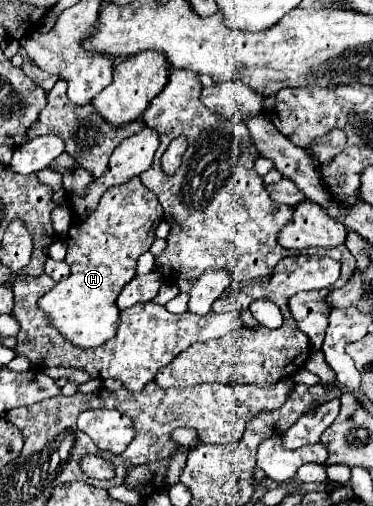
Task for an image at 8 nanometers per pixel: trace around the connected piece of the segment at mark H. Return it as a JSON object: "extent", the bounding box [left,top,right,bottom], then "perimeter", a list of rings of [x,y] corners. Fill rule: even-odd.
{"extent":[38,176,162,348],"perimeter":[[[134,176],[124,184],[110,186],[86,222],[70,228],[66,254],[70,276],[38,300],[50,326],[70,344],[78,348],[96,348],[116,336],[120,324],[116,298],[122,286],[134,278],[138,256],[148,252],[156,240],[154,230],[160,220],[162,206],[156,194],[146,190],[140,178]]]}

